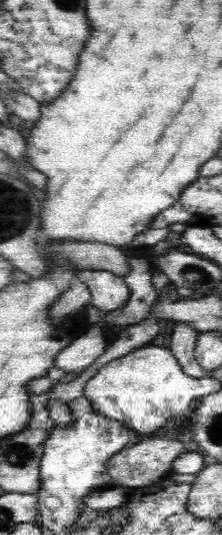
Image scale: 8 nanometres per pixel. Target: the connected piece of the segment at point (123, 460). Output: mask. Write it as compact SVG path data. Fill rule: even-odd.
M155 438L144 440L142 443L136 443L131 448L124 448L118 454L112 454L112 458L106 464L107 478L115 484L116 490L126 491L134 489L142 489L152 485L171 468L172 463L180 454L186 452L190 446L180 440L172 438Z

